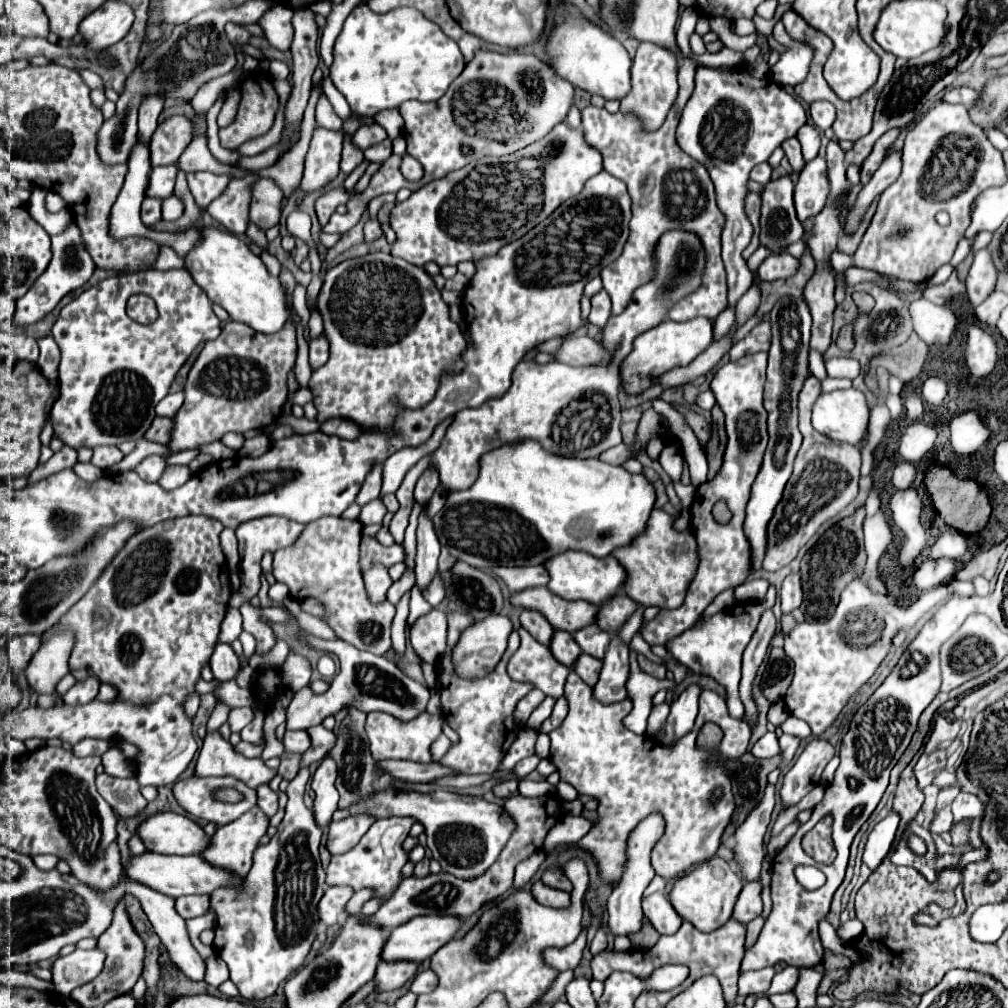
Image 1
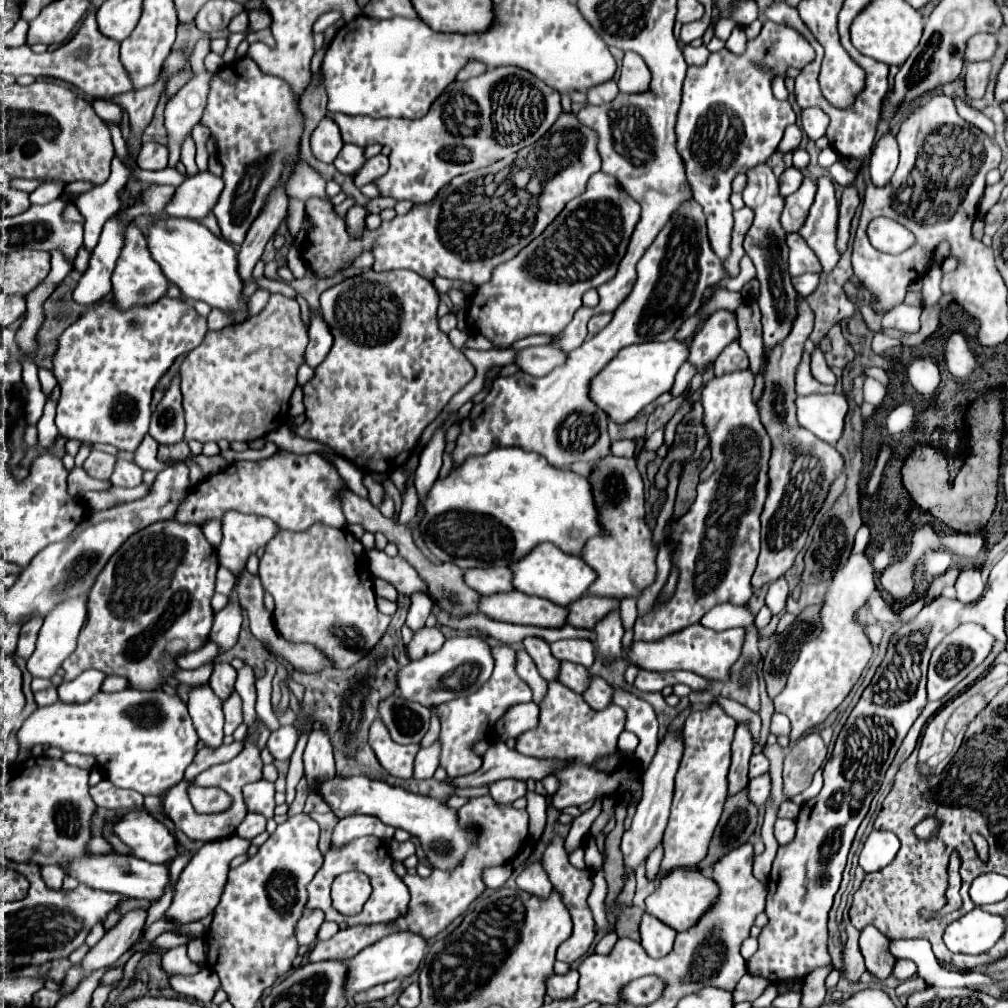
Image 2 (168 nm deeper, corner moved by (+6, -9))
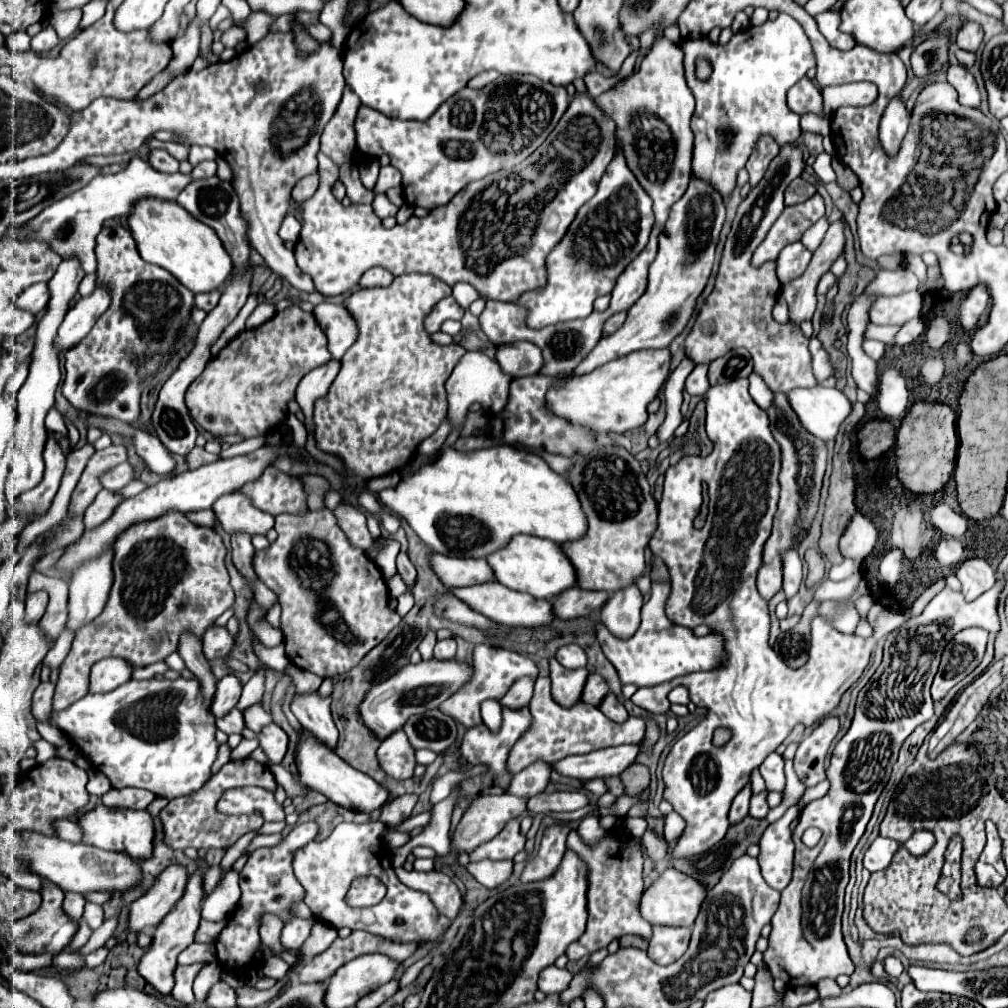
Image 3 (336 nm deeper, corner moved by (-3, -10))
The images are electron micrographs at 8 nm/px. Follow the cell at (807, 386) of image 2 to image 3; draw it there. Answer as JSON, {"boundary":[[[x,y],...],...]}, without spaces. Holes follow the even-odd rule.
{"boundary":[[[795,143],[783,145],[779,149],[779,155],[765,171],[763,179],[741,201],[733,219],[733,227],[725,241],[715,287],[705,299],[697,321],[685,339],[685,357],[691,359],[695,365],[711,363],[733,347],[745,347],[753,357],[753,371],[763,377],[773,393],[787,393],[787,389],[817,385],[811,373],[811,353],[807,349],[809,339],[795,323],[781,325],[771,317],[771,309],[781,289],[781,283],[775,275],[775,261],[767,261],[761,267],[751,265],[755,249],[763,243],[771,225],[777,221],[785,207],[783,193],[787,185],[797,179],[803,169],[805,161],[801,147]]]}

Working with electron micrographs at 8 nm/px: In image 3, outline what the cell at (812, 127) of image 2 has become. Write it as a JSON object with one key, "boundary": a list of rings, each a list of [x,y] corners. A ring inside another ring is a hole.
{"boundary":[[[803,77],[801,81],[797,81],[789,93],[787,93],[787,103],[789,103],[789,109],[795,111],[795,113],[823,113],[823,97],[821,97],[821,91],[819,87],[809,79],[809,77]]]}

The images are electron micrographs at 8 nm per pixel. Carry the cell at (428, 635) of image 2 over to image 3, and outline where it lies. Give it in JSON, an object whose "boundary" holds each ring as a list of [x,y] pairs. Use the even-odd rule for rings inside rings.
{"boundary":[[[453,637],[445,639],[445,641],[437,641],[437,645],[435,645],[435,659],[451,661],[455,657],[455,653],[457,653],[457,643],[455,643]]]}

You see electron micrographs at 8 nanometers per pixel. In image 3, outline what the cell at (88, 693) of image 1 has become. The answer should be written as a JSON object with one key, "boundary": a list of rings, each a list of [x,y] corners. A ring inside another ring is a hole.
{"boundary":[[[121,657],[101,659],[91,669],[91,693],[107,693],[131,679],[133,665]]]}

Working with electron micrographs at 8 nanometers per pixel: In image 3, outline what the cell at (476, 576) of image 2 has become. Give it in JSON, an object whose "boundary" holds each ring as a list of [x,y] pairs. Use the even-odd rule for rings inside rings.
{"boundary":[[[431,553],[429,565],[433,573],[439,577],[439,581],[451,589],[493,579],[493,573],[489,573],[489,565],[485,559],[463,559]]]}

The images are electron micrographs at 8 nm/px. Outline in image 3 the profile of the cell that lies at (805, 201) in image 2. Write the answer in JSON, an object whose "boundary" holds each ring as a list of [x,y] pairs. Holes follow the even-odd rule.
{"boundary":[[[819,193],[799,205],[785,207],[781,217],[775,221],[773,229],[769,231],[767,239],[759,245],[757,253],[753,255],[753,265],[761,265],[769,259],[777,259],[781,249],[789,243],[801,239],[801,235],[815,225],[825,215],[825,205]]]}

